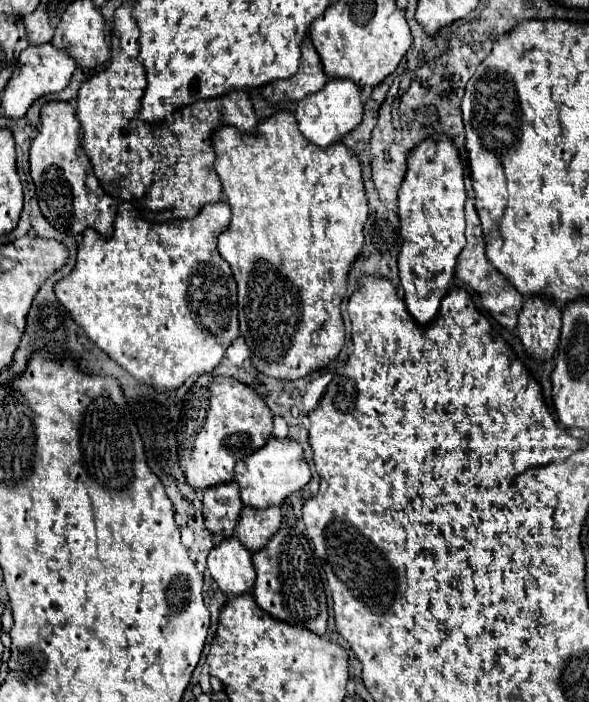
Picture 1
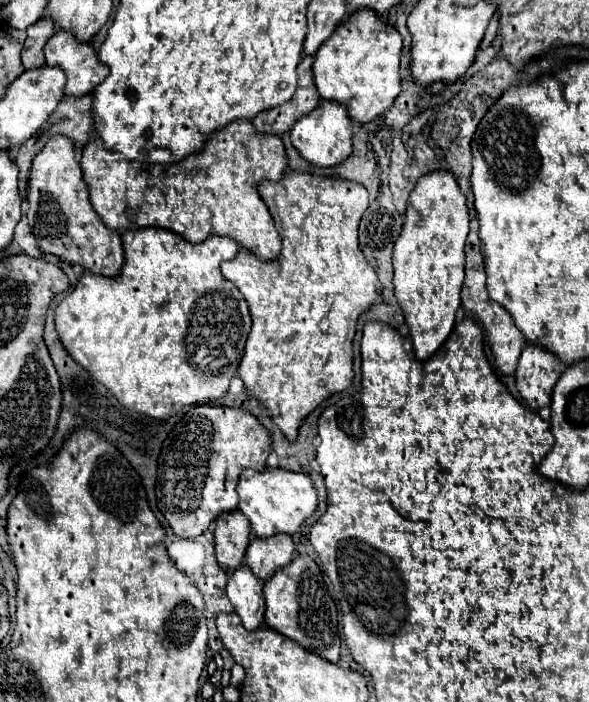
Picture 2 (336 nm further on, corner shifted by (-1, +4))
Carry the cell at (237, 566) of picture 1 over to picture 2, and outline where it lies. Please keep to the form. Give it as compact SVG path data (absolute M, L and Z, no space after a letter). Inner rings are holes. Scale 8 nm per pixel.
M240 565L228 573L226 593L246 629L256 629L264 623L264 581L258 579L248 565Z

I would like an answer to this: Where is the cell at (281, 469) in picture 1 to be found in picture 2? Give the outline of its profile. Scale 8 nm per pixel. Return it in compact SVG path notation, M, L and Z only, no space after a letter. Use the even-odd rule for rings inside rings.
M266 467L266 471L262 473L254 469L244 469L238 481L238 495L238 507L248 517L252 525L252 535L256 537L270 537L276 533L292 535L304 523L304 519L314 513L318 505L318 495L312 479L306 473L294 473L282 467Z

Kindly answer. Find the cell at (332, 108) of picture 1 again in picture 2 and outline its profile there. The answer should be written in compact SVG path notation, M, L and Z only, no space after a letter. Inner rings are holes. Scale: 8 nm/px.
M320 99L318 107L314 111L310 111L308 115L300 117L300 121L296 121L290 135L292 135L294 147L300 151L300 155L306 161L310 161L312 165L318 165L318 167L330 167L330 165L342 163L352 153L352 135L354 135L352 129L354 129L354 123L348 115L346 107L342 107L336 101Z

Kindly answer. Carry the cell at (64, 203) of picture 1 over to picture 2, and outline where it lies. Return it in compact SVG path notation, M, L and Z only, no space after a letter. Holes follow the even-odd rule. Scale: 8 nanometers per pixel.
M54 135L34 157L30 169L28 205L30 209L26 217L44 253L62 257L72 265L78 263L86 271L98 275L118 275L124 263L120 235L114 229L106 227L98 213L92 209L88 185L82 177L80 163L76 161L74 143L66 135Z

